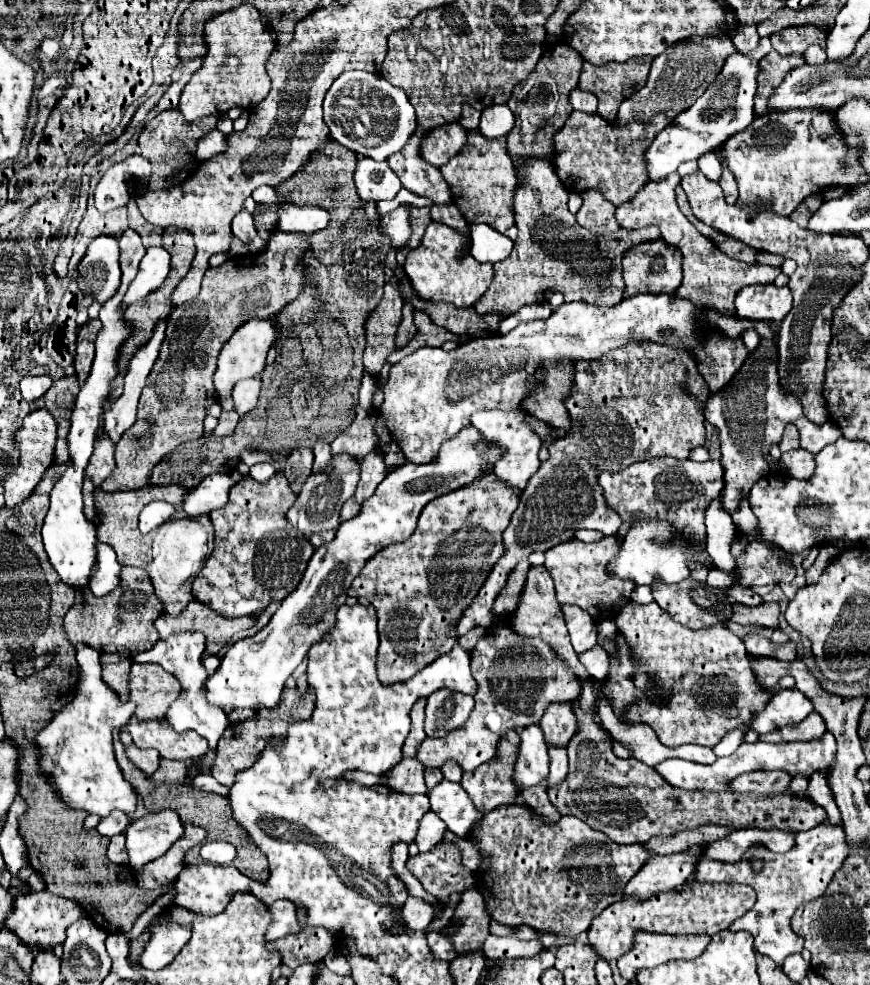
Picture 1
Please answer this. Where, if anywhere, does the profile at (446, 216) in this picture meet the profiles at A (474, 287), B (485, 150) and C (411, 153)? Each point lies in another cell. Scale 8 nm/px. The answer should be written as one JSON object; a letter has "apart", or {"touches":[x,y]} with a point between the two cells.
{"A":{"touches":[451,228]},"B":{"touches":[461,212]},"C":{"touches":[442,204]}}

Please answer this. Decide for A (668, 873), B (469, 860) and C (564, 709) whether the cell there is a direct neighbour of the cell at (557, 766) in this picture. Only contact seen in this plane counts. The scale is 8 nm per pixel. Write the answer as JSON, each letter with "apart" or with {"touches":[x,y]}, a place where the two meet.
{"A":"apart","B":"apart","C":{"touches":[557,745]}}

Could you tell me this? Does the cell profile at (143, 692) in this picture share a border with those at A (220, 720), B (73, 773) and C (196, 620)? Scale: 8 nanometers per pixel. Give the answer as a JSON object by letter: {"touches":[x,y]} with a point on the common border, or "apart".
{"A":{"touches":[166,672]},"B":{"touches":[135,706]},"C":"apart"}

